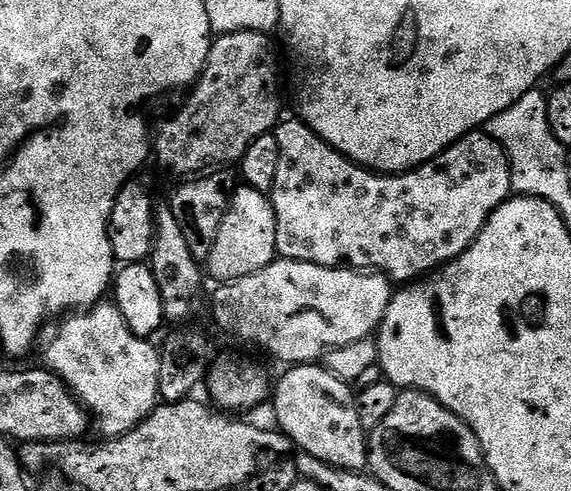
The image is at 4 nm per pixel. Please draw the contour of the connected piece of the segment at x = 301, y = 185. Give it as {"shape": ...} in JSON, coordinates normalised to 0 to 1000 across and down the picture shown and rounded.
{"shape":[[[524,238],[499,240],[483,253],[482,279],[487,287],[487,354],[480,367],[480,385],[473,391],[480,442],[483,444],[483,515],[492,527],[513,527],[531,536],[548,536],[566,544],[601,544],[639,556],[671,556],[694,580],[715,580],[737,564],[772,546],[778,538],[799,527],[816,505],[823,501],[844,475],[851,450],[898,395],[897,354],[893,352],[893,328],[872,287],[858,279],[846,265],[835,263],[827,273],[809,279],[795,295],[788,295],[767,320],[753,330],[741,332],[725,348],[704,348],[697,356],[676,356],[646,348],[641,340],[627,338],[618,324],[608,324],[592,303],[585,303],[550,263],[543,263]]]}

